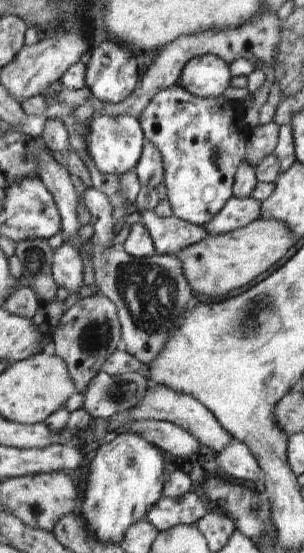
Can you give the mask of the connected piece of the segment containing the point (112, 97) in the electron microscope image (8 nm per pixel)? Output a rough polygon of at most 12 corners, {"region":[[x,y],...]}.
{"region":[[122,43],[92,46],[85,86],[118,104],[138,88]]}

